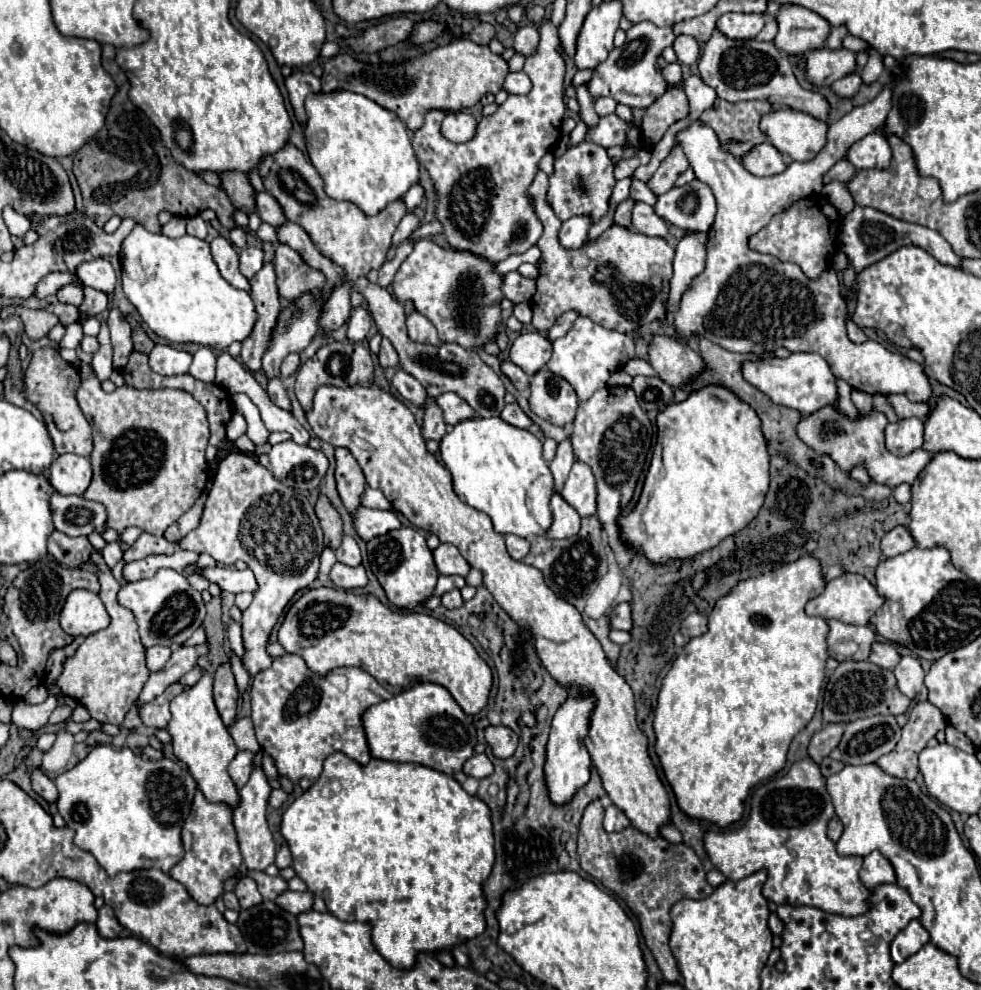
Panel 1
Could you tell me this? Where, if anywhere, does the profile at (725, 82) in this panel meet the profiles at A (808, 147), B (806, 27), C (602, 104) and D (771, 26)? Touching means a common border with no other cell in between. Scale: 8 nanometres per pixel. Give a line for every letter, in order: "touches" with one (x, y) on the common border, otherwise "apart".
A: touches (803, 112)
B: touches (780, 50)
C: apart
D: touches (762, 40)

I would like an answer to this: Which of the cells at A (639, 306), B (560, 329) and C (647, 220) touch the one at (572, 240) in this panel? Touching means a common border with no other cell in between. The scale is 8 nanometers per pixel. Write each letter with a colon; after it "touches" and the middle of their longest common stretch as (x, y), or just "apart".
A: touches (561, 244)
B: apart
C: apart

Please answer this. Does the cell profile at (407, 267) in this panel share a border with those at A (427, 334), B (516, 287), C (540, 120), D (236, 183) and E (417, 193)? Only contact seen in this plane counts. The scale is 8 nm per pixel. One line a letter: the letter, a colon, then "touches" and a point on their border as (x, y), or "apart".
A: touches (431, 324)
B: touches (502, 286)
C: touches (473, 253)
D: apart
E: apart

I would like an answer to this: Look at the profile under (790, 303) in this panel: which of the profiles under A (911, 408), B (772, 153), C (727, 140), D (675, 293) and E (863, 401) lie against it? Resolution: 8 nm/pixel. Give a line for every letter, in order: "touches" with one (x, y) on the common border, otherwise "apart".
A: touches (907, 397)
B: touches (762, 176)
C: touches (718, 140)
D: touches (700, 272)
E: touches (863, 390)

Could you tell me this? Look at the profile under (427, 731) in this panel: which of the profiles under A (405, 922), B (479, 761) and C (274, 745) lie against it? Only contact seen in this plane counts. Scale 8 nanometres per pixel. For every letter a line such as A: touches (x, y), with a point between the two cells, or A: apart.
A: touches (414, 763)
B: touches (466, 760)
C: touches (364, 728)

